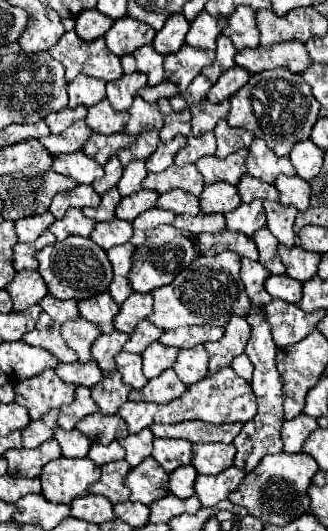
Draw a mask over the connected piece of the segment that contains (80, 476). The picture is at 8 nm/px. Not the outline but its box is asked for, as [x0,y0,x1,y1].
[41,458,101,504]

